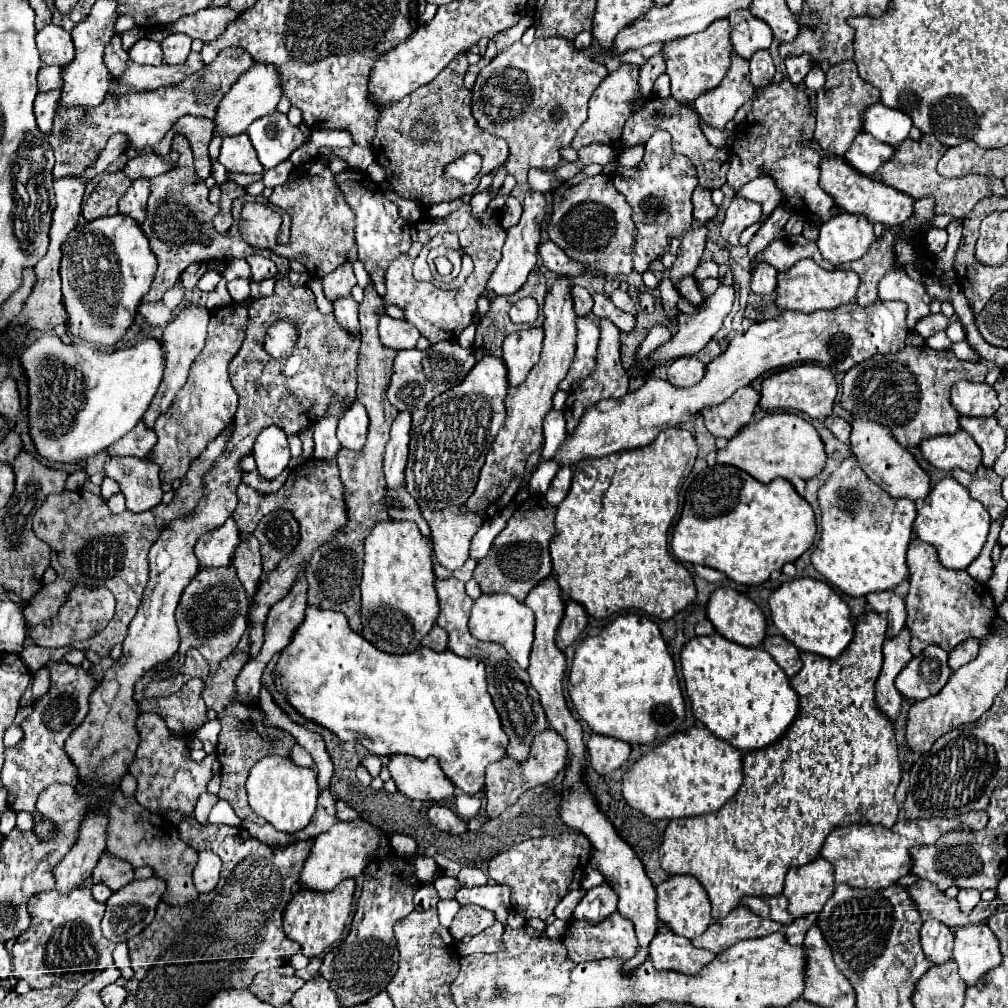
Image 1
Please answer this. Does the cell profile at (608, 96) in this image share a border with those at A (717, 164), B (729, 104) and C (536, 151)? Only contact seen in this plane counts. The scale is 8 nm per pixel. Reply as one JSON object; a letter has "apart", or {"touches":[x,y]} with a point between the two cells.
{"A":{"touches":[622,128]},"B":"apart","C":{"touches":[587,109]}}

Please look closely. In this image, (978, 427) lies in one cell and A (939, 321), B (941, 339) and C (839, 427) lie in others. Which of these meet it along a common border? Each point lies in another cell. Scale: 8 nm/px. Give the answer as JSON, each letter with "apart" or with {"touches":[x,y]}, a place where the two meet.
{"A":"apart","B":"apart","C":"apart"}

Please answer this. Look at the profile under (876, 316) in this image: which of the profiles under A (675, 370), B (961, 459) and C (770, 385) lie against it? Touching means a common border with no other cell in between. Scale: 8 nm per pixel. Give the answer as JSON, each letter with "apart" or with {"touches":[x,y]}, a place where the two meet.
{"A":{"touches":[689,386]},"B":"apart","C":{"touches":[810,363]}}

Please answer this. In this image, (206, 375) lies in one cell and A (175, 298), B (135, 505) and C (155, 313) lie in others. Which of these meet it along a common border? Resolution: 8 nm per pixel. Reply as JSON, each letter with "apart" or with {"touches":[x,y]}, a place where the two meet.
{"A":"apart","B":{"touches":[159,468]},"C":"apart"}

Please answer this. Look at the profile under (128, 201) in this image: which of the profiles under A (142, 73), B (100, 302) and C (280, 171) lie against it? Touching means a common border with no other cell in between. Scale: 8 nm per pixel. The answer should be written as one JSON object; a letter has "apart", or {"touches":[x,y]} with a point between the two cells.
{"A":"apart","B":{"touches":[131,218]},"C":"apart"}

